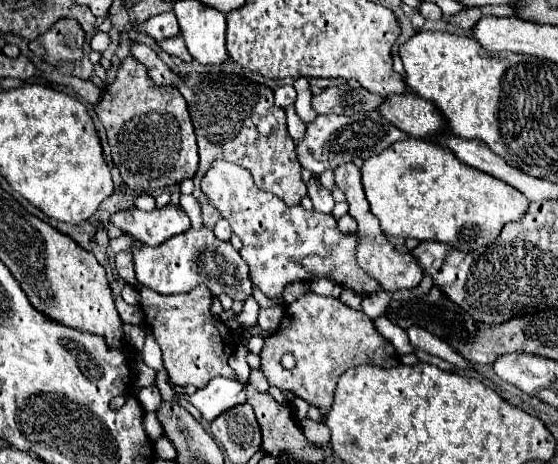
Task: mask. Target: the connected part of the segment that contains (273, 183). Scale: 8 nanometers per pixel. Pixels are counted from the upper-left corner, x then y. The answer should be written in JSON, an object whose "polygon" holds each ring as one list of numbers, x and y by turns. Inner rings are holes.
{"polygon":[[131,42,131,50,133,50,133,56,141,64,145,64,153,82,159,82,159,86,177,88,181,92,181,96,187,100,191,122,193,122,195,136,197,136,197,146,199,146,199,170,193,178,193,182,195,182,193,196,201,202,205,226,213,228,221,220,219,210,209,202,209,198,201,192,201,186,199,186,201,178,205,176,205,172,209,170,213,160,227,160,237,166,245,166,253,174,253,180,259,190,275,194,289,206,301,204,301,198,307,196,307,188,301,180,303,168,297,160,295,146,299,144,299,138,307,136,307,128,299,122,299,116,295,114,293,106,289,106,287,110,275,106,273,90,269,86,257,84,245,76,229,76,229,74,179,76,149,46],[285,112,287,112,287,118,285,118],[269,114,273,114,277,118,277,126,269,134,261,134,257,130,257,124,263,116,269,116],[287,124,289,124,289,132,287,132]]}

